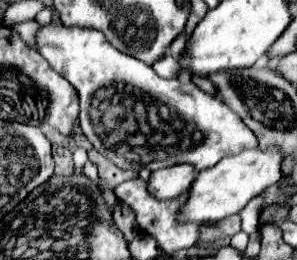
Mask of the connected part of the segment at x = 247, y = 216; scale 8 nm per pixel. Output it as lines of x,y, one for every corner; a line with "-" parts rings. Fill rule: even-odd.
256,197
252,199
242,211
240,211
240,217
242,217
242,229
252,235
254,231
258,231
258,211
262,209
262,197

